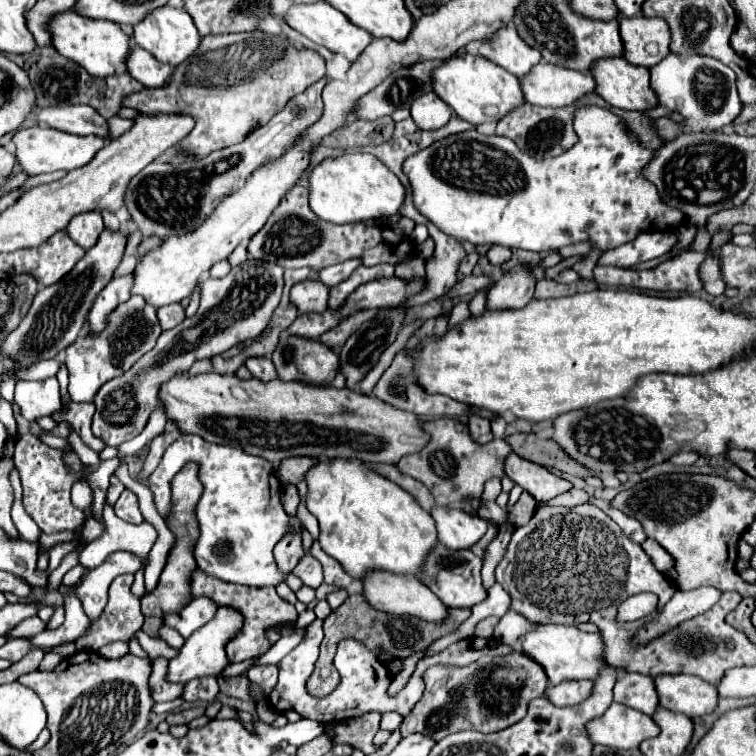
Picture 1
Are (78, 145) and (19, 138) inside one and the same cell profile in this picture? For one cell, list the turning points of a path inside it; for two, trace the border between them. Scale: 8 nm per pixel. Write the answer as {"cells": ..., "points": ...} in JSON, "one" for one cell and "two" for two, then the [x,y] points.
{"cells":"one","points":[[32,153]]}

